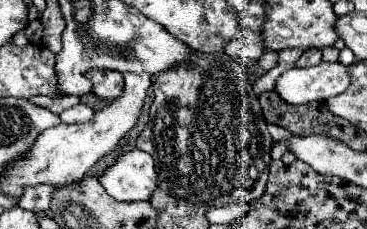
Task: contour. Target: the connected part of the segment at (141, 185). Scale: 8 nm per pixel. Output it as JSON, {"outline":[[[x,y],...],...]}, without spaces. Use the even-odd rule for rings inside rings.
{"outline":[[[126,151],[98,177],[98,181],[116,201],[148,201],[156,187],[154,161],[146,151]]]}

